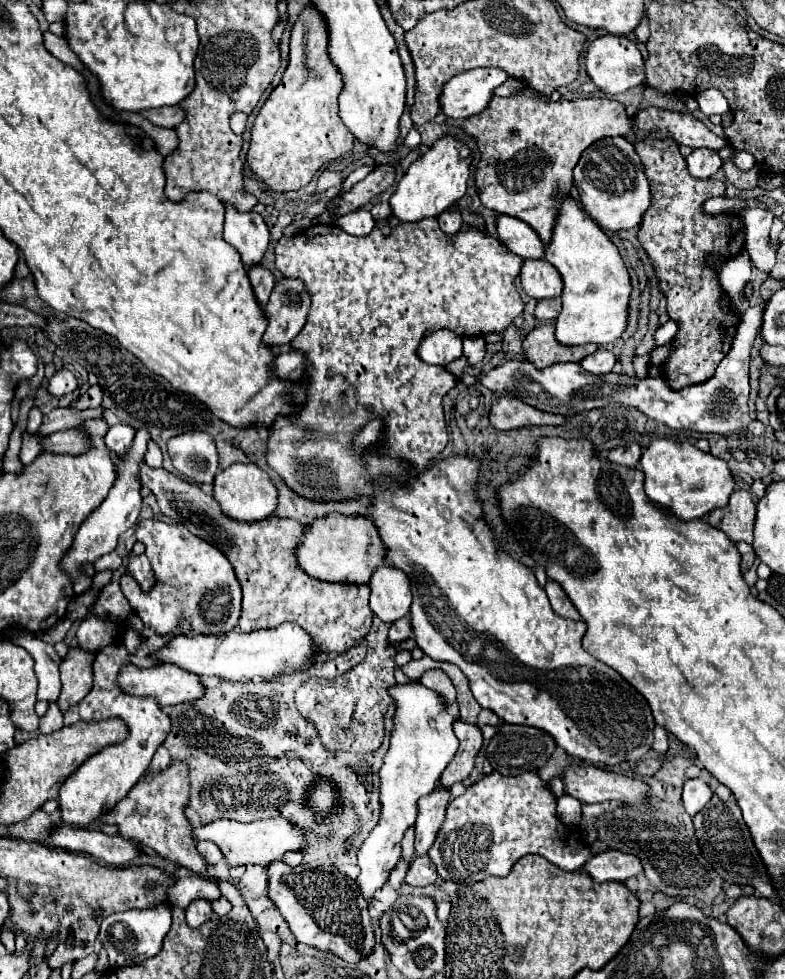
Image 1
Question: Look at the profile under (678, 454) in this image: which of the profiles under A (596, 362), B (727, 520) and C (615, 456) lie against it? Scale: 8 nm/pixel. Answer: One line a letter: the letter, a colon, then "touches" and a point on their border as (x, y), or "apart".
A: apart
B: touches (720, 507)
C: touches (640, 457)

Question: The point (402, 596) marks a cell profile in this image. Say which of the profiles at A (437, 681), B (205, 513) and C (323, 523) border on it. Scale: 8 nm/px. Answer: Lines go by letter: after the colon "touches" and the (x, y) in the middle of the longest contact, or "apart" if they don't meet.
A: apart
B: touches (369, 601)
C: touches (373, 571)

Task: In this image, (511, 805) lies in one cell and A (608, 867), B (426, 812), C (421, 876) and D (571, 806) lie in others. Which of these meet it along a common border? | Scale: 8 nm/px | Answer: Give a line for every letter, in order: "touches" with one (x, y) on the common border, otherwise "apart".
A: touches (587, 861)
B: touches (441, 825)
C: touches (433, 865)
D: touches (560, 820)

